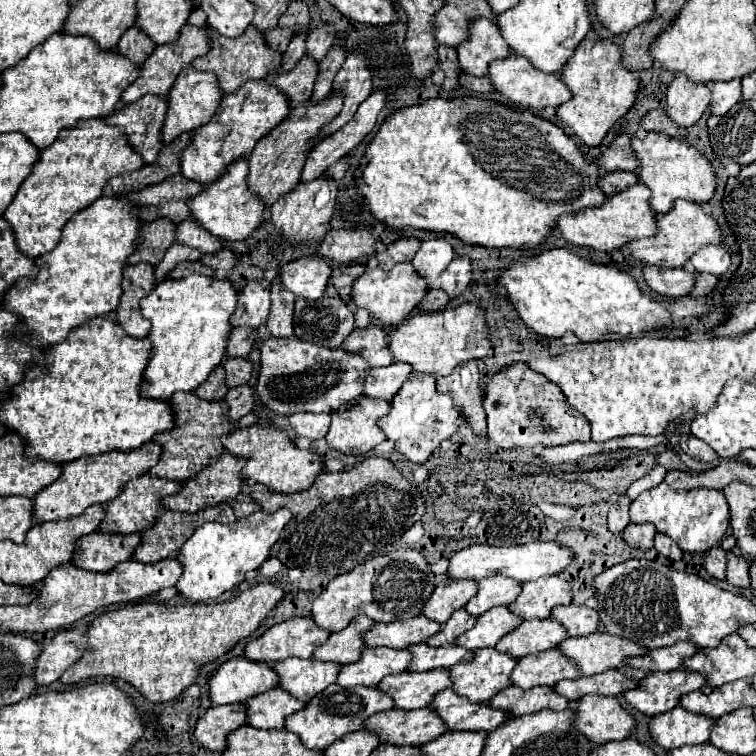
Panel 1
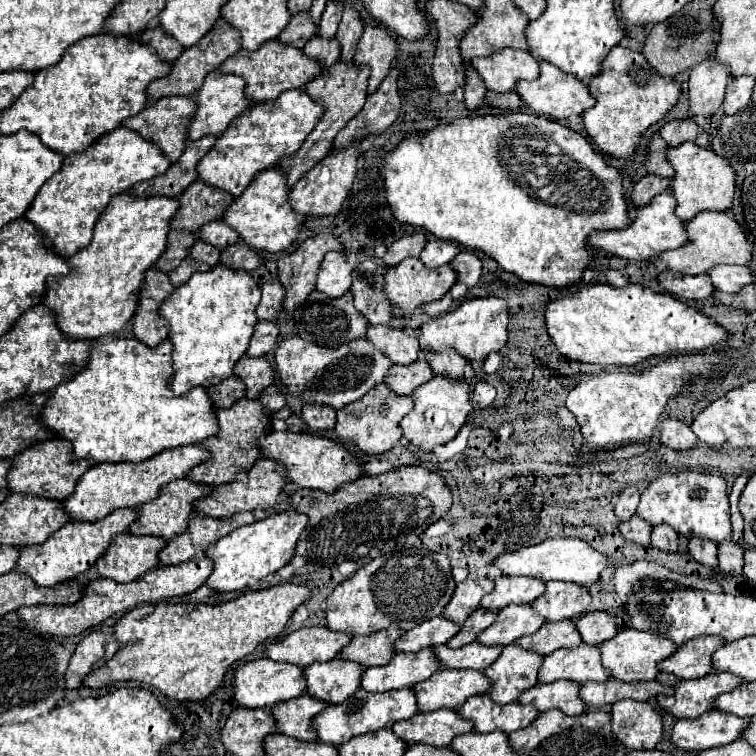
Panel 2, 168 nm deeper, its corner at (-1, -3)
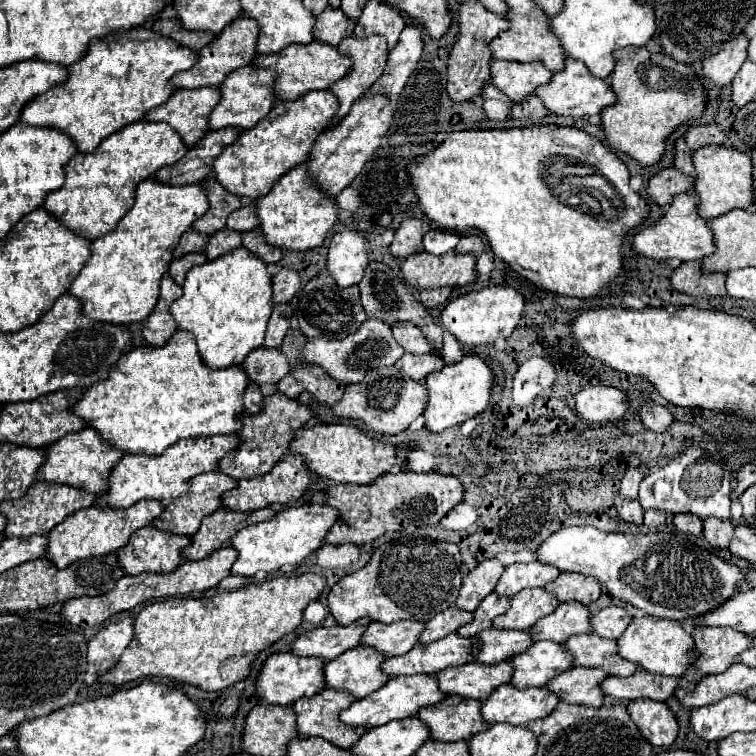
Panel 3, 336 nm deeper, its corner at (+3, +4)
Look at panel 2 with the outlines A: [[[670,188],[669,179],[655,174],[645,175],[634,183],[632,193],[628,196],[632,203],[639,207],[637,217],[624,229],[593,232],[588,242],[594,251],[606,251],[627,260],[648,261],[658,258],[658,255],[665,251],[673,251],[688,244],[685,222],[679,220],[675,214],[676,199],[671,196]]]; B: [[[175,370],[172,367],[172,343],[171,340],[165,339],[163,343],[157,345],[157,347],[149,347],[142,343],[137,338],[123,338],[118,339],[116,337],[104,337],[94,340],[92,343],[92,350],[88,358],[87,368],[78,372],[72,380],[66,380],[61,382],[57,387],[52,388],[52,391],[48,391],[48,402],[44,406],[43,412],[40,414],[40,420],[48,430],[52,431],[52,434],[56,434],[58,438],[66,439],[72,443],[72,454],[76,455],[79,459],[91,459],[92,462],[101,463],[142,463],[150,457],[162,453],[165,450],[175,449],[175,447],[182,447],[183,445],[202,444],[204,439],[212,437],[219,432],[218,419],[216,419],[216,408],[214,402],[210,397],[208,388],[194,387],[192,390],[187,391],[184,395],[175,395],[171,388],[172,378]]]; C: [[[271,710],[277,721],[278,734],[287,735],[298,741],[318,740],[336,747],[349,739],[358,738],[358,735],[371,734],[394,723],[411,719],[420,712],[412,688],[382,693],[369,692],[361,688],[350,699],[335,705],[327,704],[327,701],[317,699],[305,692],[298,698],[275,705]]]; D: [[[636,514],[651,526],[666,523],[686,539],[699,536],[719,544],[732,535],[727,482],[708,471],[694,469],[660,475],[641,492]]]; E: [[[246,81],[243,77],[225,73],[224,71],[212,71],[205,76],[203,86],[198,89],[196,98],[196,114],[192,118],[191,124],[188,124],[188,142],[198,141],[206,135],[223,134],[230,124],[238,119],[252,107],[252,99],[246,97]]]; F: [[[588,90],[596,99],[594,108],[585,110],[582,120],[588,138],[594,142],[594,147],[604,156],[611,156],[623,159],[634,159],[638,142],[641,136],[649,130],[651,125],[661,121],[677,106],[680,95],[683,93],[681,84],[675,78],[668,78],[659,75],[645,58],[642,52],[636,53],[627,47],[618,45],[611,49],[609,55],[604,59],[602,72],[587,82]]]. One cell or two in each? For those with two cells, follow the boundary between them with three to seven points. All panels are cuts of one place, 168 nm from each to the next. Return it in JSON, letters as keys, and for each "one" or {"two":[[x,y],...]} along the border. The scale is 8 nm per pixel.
{"A":{"two":[[669,192],[663,191],[646,204],[638,206]]},"B":"one","C":{"two":[[330,705],[312,721],[318,739]]},"D":"one","E":"one","F":"one"}

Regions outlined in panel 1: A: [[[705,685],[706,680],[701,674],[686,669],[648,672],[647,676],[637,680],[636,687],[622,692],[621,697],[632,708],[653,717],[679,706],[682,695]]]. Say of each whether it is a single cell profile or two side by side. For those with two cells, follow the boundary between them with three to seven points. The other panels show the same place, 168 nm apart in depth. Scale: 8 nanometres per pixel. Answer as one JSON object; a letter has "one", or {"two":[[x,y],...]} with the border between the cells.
{"A":"one"}

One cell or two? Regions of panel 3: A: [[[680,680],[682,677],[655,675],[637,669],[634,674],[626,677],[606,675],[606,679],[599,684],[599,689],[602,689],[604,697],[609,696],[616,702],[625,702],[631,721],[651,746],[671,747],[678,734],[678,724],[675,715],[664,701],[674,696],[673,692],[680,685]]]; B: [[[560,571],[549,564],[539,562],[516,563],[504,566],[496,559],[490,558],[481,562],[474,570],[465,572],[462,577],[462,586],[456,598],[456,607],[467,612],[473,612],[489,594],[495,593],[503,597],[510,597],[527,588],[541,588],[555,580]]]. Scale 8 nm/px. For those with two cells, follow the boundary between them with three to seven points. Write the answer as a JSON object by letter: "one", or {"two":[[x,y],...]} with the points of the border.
{"A":{"two":[[625,702],[636,697],[648,697],[663,702]]},"B":{"two":[[506,566],[494,585],[494,592]]}}

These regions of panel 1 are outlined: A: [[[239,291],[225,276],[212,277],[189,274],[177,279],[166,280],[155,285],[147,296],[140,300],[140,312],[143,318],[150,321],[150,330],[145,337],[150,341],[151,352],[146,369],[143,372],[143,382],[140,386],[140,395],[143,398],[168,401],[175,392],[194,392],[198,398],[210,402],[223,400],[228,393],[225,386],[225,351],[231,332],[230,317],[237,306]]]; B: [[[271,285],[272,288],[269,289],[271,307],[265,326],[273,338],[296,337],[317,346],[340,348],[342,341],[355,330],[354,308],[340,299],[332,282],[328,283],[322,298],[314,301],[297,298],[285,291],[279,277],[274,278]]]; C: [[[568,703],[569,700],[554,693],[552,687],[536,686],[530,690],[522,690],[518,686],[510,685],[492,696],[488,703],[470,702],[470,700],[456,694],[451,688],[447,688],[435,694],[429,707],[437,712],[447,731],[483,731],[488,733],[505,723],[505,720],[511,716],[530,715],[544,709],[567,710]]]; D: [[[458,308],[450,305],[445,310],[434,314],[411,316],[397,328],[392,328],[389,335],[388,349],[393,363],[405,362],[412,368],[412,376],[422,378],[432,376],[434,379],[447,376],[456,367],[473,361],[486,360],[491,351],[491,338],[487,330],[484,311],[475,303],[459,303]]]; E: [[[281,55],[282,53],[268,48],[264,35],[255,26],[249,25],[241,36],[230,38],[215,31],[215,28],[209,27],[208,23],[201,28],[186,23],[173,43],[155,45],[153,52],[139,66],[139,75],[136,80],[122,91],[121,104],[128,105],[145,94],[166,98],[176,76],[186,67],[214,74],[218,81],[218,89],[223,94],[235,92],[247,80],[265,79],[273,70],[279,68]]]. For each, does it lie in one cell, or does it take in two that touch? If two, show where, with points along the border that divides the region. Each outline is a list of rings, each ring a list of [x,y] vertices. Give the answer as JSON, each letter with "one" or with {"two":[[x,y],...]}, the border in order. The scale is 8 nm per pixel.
{"A":{"two":[[222,364],[219,364],[193,391]]},"B":{"two":[[297,298],[294,301],[292,312],[292,332],[294,336]]},"C":{"two":[[487,705],[501,709],[509,716]]},"D":"one","E":{"two":[[203,26],[208,41],[208,50],[198,55],[190,63],[191,66]]}}

